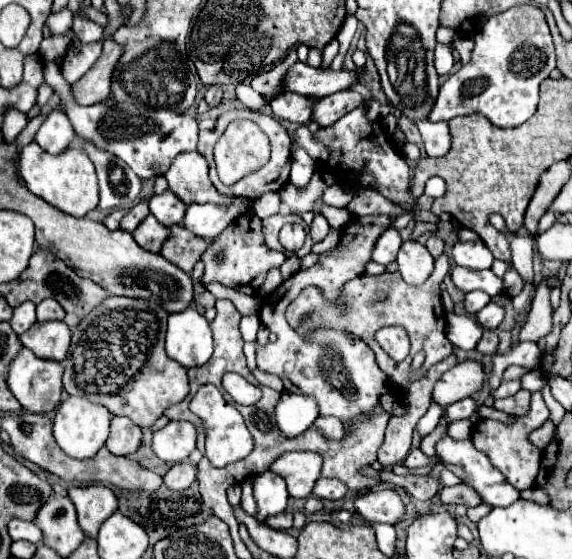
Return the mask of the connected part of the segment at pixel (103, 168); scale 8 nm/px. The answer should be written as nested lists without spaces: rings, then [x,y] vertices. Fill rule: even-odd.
[[[84,140],[84,150],[96,166],[100,184],[100,204],[102,210],[114,210],[122,206],[134,206],[140,194],[142,180],[112,152],[100,150],[94,142]]]

